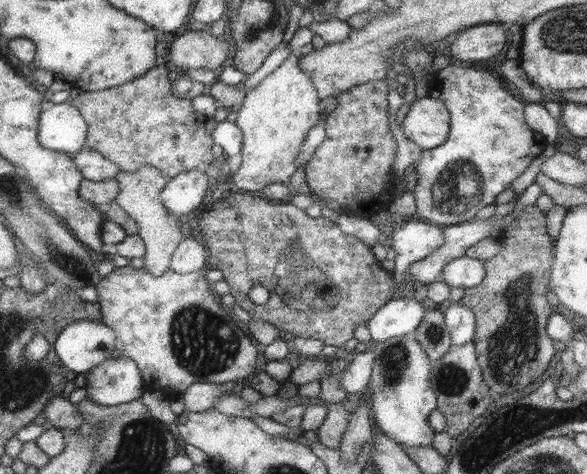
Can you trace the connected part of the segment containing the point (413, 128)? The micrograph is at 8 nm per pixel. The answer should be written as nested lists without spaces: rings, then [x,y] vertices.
[[[425,96],[411,103],[401,129],[418,149],[438,148],[449,136],[449,111],[444,103]]]

